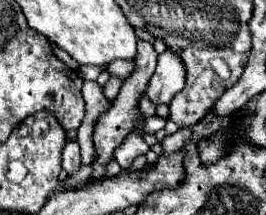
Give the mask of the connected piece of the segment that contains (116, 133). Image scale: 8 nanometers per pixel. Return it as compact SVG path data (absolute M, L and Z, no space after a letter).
M139 39L137 41L137 57L135 57L135 63L137 63L137 69L131 73L129 79L125 79L117 99L111 103L111 109L107 113L103 113L97 121L95 121L95 131L93 131L93 141L95 141L95 155L97 155L97 161L95 161L95 171L91 177L105 177L105 165L109 163L109 159L113 157L113 151L121 145L121 141L129 135L129 131L133 129L133 121L139 119L137 113L133 113L133 109L137 109L137 97L141 97L141 89L147 87L149 83L149 77L157 65L157 51L153 49L151 43Z

